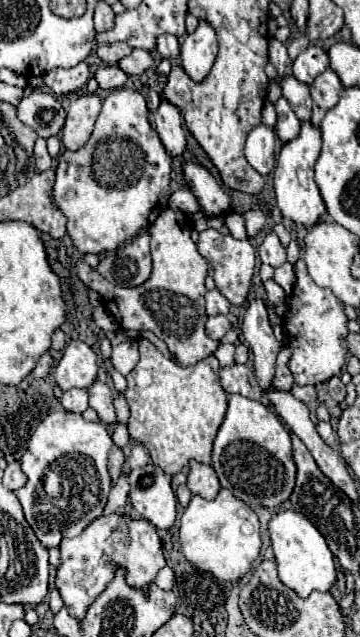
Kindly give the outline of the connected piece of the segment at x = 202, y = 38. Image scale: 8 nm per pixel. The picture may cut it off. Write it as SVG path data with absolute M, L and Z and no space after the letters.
M199 22L193 34L187 34L181 44L181 64L193 82L203 82L213 68L217 56L215 30L207 22Z

